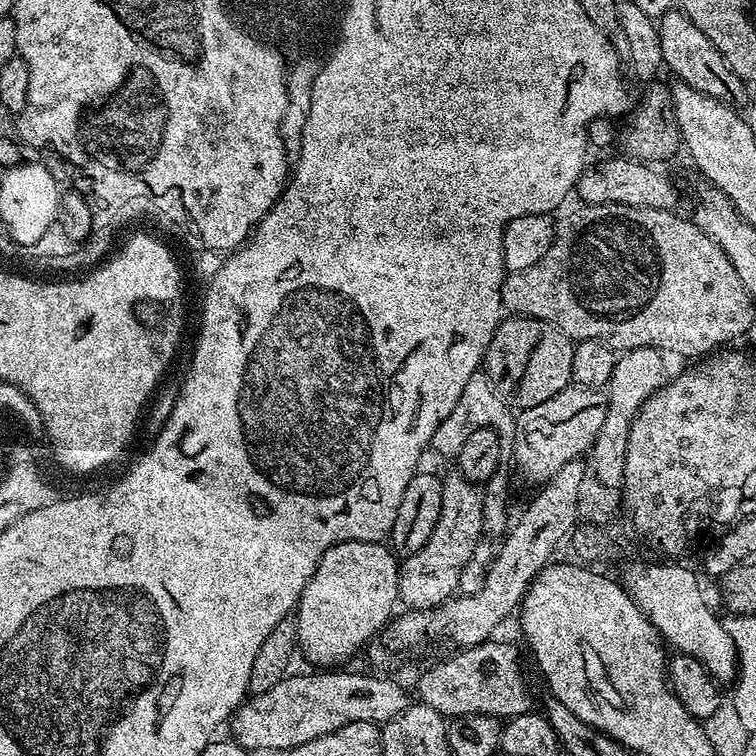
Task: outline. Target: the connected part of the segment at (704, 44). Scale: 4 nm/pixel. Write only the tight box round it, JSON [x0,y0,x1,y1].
[658,6,745,102]

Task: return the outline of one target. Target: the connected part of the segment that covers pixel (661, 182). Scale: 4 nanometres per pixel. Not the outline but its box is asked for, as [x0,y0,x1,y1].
[574,158,680,211]

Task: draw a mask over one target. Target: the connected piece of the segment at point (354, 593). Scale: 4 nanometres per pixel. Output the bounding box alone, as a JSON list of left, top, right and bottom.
[294,540,398,666]

